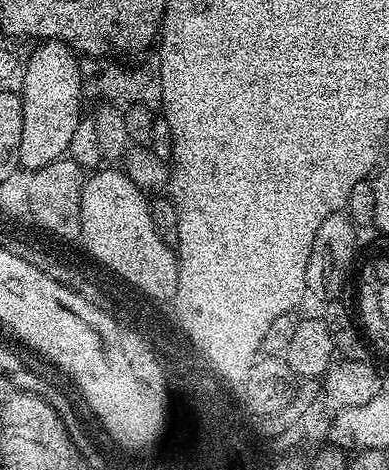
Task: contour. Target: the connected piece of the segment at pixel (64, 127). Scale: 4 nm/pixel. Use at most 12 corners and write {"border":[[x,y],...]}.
{"border":[[41,41],[19,77],[20,168],[68,154],[83,120],[79,57]]}

